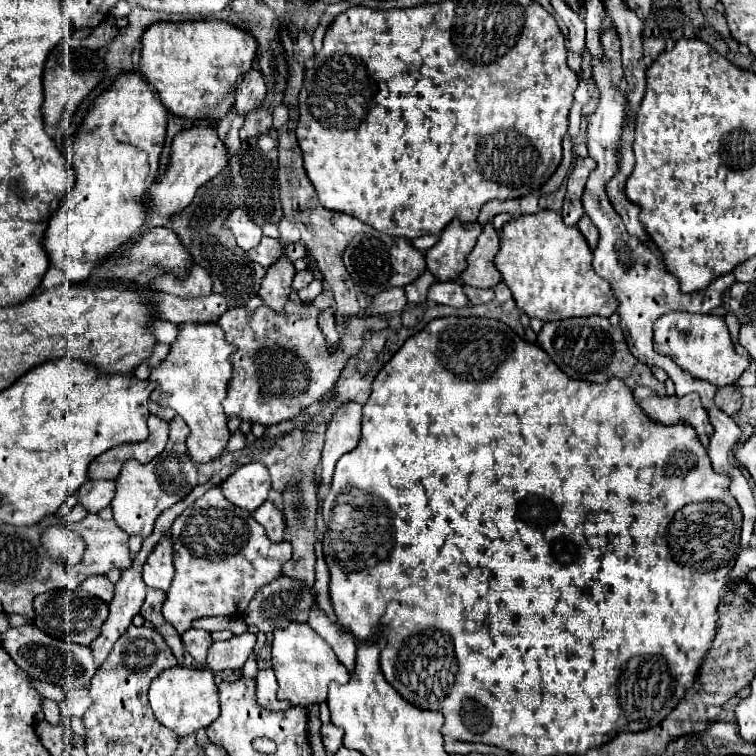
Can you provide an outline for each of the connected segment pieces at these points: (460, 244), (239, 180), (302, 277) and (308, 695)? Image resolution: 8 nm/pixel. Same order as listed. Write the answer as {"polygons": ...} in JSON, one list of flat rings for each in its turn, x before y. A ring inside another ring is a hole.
{"polygons":[[[453,219,449,227,441,233,437,245,425,253,427,269,435,275,437,281,459,281,467,269,467,255,473,251,473,245,481,233,478,223,465,225,459,219]],[[273,135,243,141,241,149,231,157,229,167,199,187,193,203,179,215,171,217,171,229,181,237,193,261,211,275,213,291,223,295,231,307,243,307,245,301,257,295,257,287,265,275,265,269,257,263,251,263,247,253,235,245,233,233,225,223,235,205,243,207,245,211,261,213,261,225,279,223,283,219,277,183,277,139]],[[299,271,299,273,295,273,295,279,293,279,293,283,291,283,291,289,297,293,297,291,301,291,303,287,307,287,309,283,313,281,313,275,311,275,311,271]],[[291,623,287,629,281,629,275,633,273,639,273,671,279,683,277,699,289,701,291,705,311,707,315,703,327,701,327,689,331,681,347,683,349,671,347,667,337,659,333,649,321,639,313,629,309,629,307,623]]]}

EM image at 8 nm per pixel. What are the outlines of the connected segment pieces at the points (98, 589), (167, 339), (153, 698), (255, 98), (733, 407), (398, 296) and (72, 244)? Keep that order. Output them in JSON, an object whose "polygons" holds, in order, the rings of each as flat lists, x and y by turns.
{"polygons":[[[107,577,87,579,81,587,83,587,87,593,91,593,93,597,99,597,103,603,109,603,109,601,113,599,113,583,109,583]],[[155,321,153,323,153,333,155,333,155,337,157,337,157,341,161,341,161,343,167,343,167,345,173,345,173,341,175,341,175,337,177,337,177,333,179,333,179,329,177,329,179,325,177,323,169,323,169,321]],[[175,665,173,669,161,671,149,687,149,703,155,717,179,737,187,737,197,729,209,727,219,715,219,695,209,669,189,669,185,665]],[[251,69,235,91,235,109,247,115,247,111,251,107,257,107,257,103,261,103,263,97,265,97,265,79,259,69]],[[729,385,729,387,721,387,715,393,715,405,725,411,727,415,733,415,739,411,741,407,741,393,737,389,737,385]],[[401,287,393,291,383,291,381,295,373,297,373,311,375,313,401,313,407,305,405,293]],[[131,73,119,77,119,81,107,93,95,99,71,147,73,153,71,165,77,173,75,185,61,203,61,207,57,209,57,213,51,217,43,239,43,247,51,259,51,265,63,271,67,283,75,285,85,281,89,271,103,257,107,259,107,255,121,247,121,243,145,230,145,225,149,221,147,189,157,181,159,161,165,145,165,129,167,129,167,109,139,75]]]}

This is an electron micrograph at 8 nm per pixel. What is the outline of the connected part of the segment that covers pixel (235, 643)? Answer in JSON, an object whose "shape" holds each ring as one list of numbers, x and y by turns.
{"shape":[[241,633,241,635,233,635,227,641,213,643,205,663,213,671,241,669,243,663,249,659,249,655,255,647,255,641,257,641,257,637,253,633]]}

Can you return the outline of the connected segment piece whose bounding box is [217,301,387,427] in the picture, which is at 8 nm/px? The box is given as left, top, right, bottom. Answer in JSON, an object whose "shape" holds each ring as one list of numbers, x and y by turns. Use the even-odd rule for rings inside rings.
{"shape":[[287,303,281,313,265,311,261,305,255,311,229,309,217,321,225,331,225,341,235,345,237,351,231,355,233,379,229,383,223,409,227,417,241,417,253,423,277,425,299,417,309,405,327,397,339,379,341,367,361,347,365,331,379,331,387,327,387,321,379,317,355,317,349,319,339,345,329,353,323,333,317,327,315,307,303,307]]}

